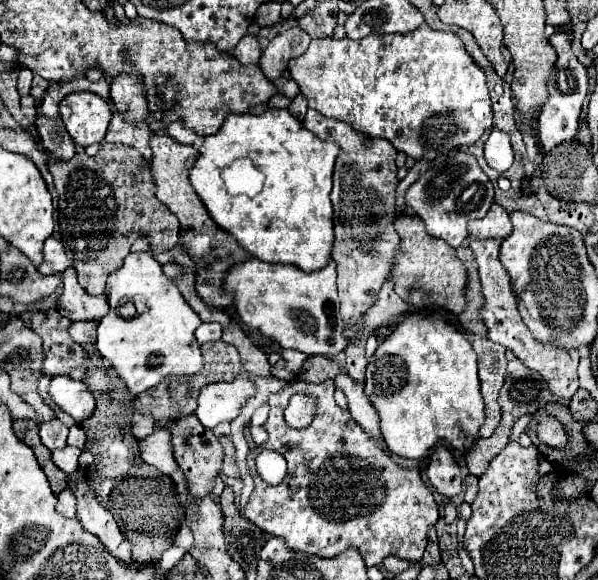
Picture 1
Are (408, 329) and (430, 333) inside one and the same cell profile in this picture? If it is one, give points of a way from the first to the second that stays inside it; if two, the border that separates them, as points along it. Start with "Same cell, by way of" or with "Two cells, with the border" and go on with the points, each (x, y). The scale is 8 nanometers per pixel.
Same cell, by way of (427, 326)

